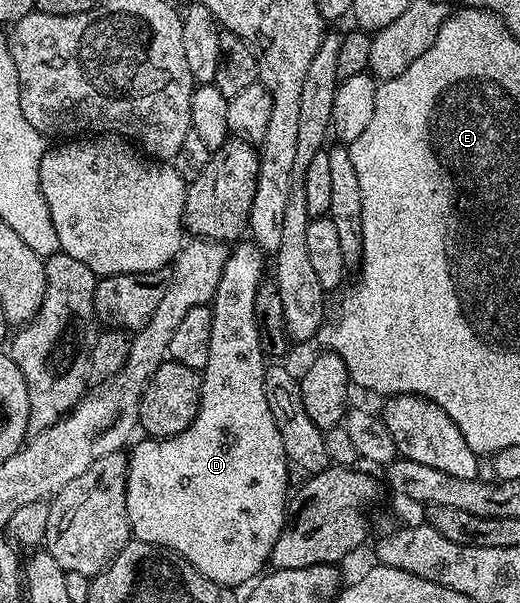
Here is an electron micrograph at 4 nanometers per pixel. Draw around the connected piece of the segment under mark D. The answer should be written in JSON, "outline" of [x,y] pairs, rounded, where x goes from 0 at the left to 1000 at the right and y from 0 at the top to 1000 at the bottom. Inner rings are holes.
{"outline":[[[456,405],[452,408],[456,413],[448,411],[440,418],[435,443],[427,446],[427,463],[419,463],[415,488],[408,491],[404,501],[408,516],[404,595],[396,595],[396,609],[390,612],[385,627],[385,673],[381,675],[381,688],[369,697],[369,706],[358,715],[350,715],[338,725],[277,728],[277,733],[262,746],[252,746],[246,761],[246,806],[242,808],[242,847],[250,861],[254,891],[260,896],[279,897],[294,904],[294,907],[340,917],[356,930],[365,932],[396,960],[440,973],[456,973],[454,970],[469,968],[475,972],[479,965],[498,959],[510,949],[523,920],[527,900],[535,894],[538,882],[546,879],[550,839],[558,829],[558,809],[554,811],[554,778],[558,779],[558,766],[546,753],[542,721],[535,721],[535,708],[527,701],[527,688],[519,688],[519,668],[512,668],[512,648],[508,647],[512,587],[500,569],[500,539],[494,536],[492,524],[488,522],[488,496],[496,489],[496,476],[512,459],[512,454],[508,454],[512,421],[492,405],[475,405]]]}

